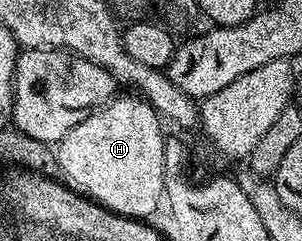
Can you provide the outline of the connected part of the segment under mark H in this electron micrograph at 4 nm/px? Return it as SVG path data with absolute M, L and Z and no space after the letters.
M119 94L110 100L105 107L90 112L90 116L80 125L68 129L64 137L56 144L61 178L67 187L85 195L87 199L94 200L109 211L118 215L129 215L131 219L145 220L158 207L158 202L163 202L168 168L166 166L167 140L162 139L163 120L160 118L153 105L141 97L133 94Z

